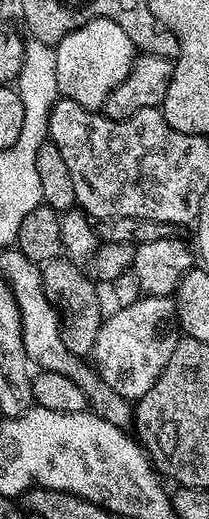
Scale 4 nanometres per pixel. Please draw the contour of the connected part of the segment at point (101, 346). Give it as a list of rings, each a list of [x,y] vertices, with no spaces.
[[[144,295],[138,298],[102,320],[91,354],[92,364],[103,383],[130,403],[136,403],[155,387],[155,379],[163,375],[163,367],[167,367],[167,359],[171,359],[171,351],[175,351],[179,340],[176,300]]]

